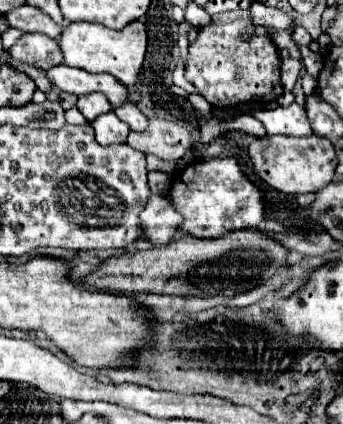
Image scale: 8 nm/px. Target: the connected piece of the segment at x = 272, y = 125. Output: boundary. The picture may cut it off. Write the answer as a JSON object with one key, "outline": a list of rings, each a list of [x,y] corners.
{"outline":[[[295,103],[289,107],[253,111],[251,115],[255,115],[263,123],[267,135],[293,135],[293,137],[309,135],[307,115],[301,113],[301,107]]]}

